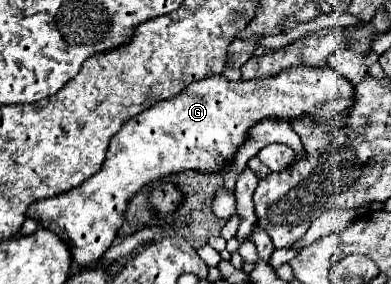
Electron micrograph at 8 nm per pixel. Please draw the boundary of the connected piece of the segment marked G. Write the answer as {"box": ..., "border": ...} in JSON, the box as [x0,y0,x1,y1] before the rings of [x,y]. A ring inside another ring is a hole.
{"box":[28,67,354,267],"border":[[[294,67],[270,79],[234,81],[234,83],[226,81],[222,75],[206,77],[182,89],[178,97],[156,103],[152,109],[142,111],[138,117],[126,121],[126,125],[122,125],[122,129],[112,137],[106,161],[96,175],[86,179],[82,185],[70,189],[70,193],[60,193],[50,199],[36,201],[34,205],[30,205],[28,217],[40,221],[44,229],[52,229],[56,235],[66,239],[66,245],[70,247],[72,253],[72,261],[80,267],[86,267],[98,261],[112,245],[116,231],[124,223],[124,209],[130,197],[134,197],[134,193],[146,183],[158,181],[170,173],[180,173],[180,171],[200,171],[200,173],[218,173],[224,169],[228,171],[238,147],[244,145],[244,141],[248,139],[250,127],[254,127],[262,119],[290,121],[298,117],[314,117],[324,125],[330,125],[330,129],[338,129],[338,125],[346,125],[346,109],[350,109],[352,103],[354,103],[354,85],[344,75],[336,73],[332,67],[320,67],[320,69]]]}

